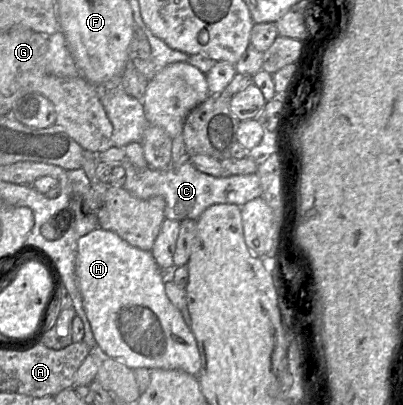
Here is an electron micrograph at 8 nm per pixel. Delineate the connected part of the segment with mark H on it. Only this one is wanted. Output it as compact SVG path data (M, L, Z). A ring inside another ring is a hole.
M100 227L78 240L75 273L83 307L96 340L98 353L113 358L131 369L178 369L198 376L200 353L194 334L182 313L165 293L166 274L157 265L151 251L136 248L116 233Z

